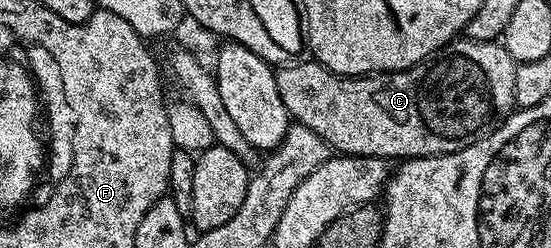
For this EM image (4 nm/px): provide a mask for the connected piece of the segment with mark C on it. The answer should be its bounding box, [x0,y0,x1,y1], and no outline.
[275,39,516,159]

